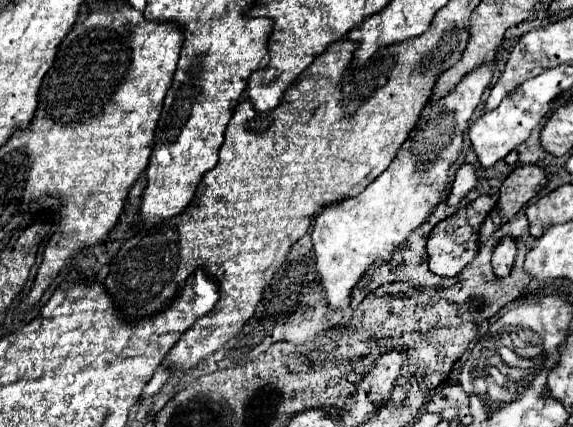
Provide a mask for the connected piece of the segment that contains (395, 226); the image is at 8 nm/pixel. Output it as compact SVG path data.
M492 60L480 64L464 76L464 80L448 96L426 106L420 122L400 146L392 164L364 192L326 206L316 218L316 226L312 230L316 272L332 310L348 308L350 292L362 278L364 270L376 260L388 262L394 250L406 242L410 232L428 220L440 202L442 192L448 188L448 170L458 158L462 134L470 124L482 92L490 84L492 72Z

